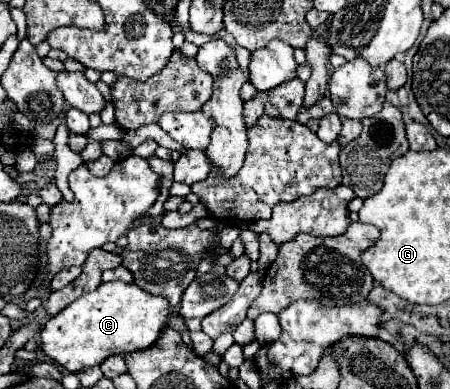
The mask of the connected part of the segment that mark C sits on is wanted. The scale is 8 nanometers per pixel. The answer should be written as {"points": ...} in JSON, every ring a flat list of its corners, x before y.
{"points":[[101,283,95,291,83,293,45,323,41,331,41,349,65,371,77,373,85,367,99,365,109,355,127,355,151,347,167,325,167,315,169,303,157,295,141,291,135,283]]}

